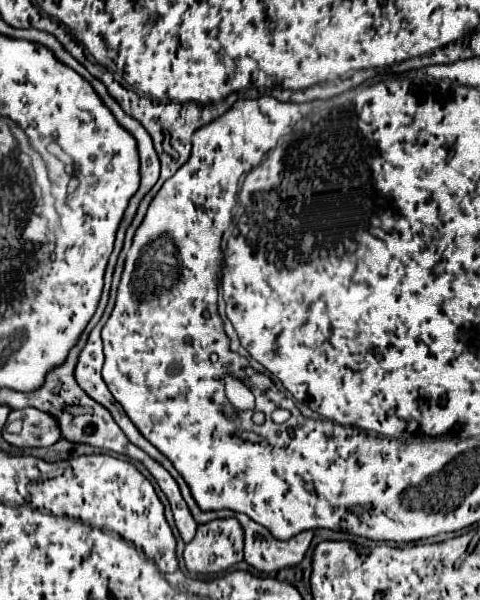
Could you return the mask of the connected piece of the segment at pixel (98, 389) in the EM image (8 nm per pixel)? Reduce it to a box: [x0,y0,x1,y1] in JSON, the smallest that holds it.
[74,329,126,415]

